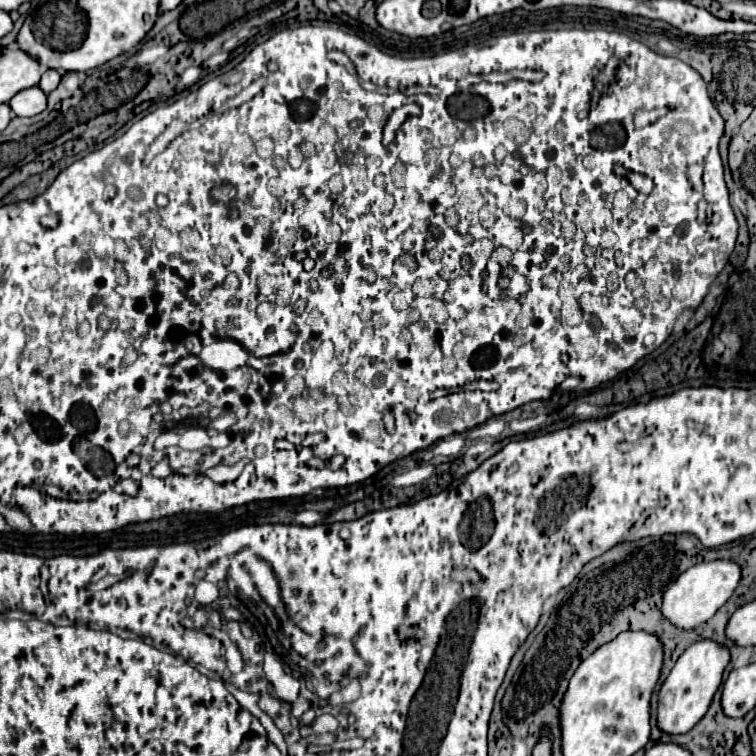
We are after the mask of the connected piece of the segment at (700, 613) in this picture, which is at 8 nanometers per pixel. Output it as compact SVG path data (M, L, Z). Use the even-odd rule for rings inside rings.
M716 559L716 561L704 561L688 571L684 571L664 593L662 613L680 629L692 629L700 623L708 621L736 591L742 579L742 569L732 559Z

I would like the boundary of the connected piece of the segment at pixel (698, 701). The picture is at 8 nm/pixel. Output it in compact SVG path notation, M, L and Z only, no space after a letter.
M696 641L692 643L672 667L668 679L664 681L658 695L658 727L666 733L686 733L690 731L710 709L718 687L724 681L724 671L730 663L730 651L716 641Z

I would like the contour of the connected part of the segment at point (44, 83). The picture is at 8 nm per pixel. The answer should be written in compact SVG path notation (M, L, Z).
M56 69L44 71L44 75L42 75L42 79L40 79L40 89L42 89L44 93L50 93L50 91L54 91L54 89L58 87L60 79L62 79L62 75L60 75Z

